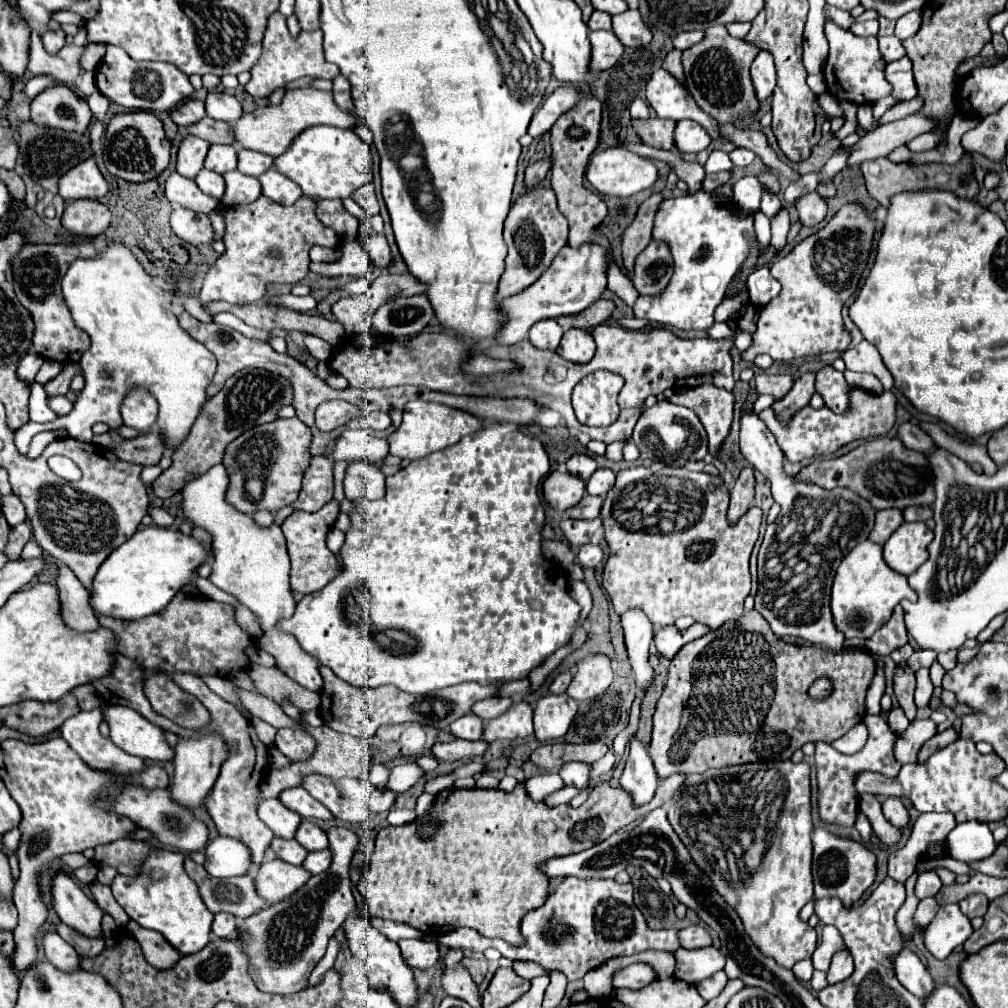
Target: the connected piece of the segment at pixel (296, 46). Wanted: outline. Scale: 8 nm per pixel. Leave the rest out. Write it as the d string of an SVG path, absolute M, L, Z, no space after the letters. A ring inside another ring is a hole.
M275 12L271 14L271 18L267 20L267 30L265 30L265 38L263 38L263 52L257 60L257 64L249 70L251 72L251 80L247 82L245 90L255 96L255 98L267 98L271 96L273 90L278 88L301 85L301 79L311 84L317 79L333 80L335 74L339 74L339 68L335 64L329 64L323 56L323 32L315 30L315 32L299 32L297 38L291 36L285 16Z

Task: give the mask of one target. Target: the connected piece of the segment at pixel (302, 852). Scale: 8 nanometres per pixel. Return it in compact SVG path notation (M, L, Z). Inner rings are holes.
M273 838L273 842L271 842L271 850L273 850L279 858L283 858L285 862L295 864L295 866L303 864L303 860L305 860L305 856L307 856L307 850L305 850L297 840Z

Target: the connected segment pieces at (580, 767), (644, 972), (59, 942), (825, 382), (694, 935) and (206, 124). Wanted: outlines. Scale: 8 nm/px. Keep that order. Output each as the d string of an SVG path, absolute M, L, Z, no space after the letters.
M565 762L559 768L559 776L567 786L585 788L589 782L589 766L585 762Z
M639 962L639 964L631 964L623 970L619 970L615 974L613 980L613 988L631 988L631 990L639 990L641 986L651 984L653 980L657 980L657 972L653 970L653 966Z
M47 932L41 938L43 952L47 960L57 966L59 970L75 970L79 966L79 956L77 952L57 934L57 932Z
M825 366L817 372L817 382L815 382L817 392L823 396L825 406L829 406L833 412L843 414L849 406L849 390L851 386L845 382L843 374L837 372L833 366Z
M687 926L679 930L679 940L681 940L681 948L705 948L713 944L711 934L701 926Z
M203 118L197 124L191 124L187 128L189 134L195 134L199 138L205 138L211 144L235 144L231 138L231 124L229 122L217 122L213 118Z

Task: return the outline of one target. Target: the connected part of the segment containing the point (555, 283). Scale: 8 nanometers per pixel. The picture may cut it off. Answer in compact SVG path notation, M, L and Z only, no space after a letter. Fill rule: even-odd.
M581 244L579 248L563 246L551 266L541 274L537 282L533 282L527 290L503 300L503 314L507 316L507 324L497 336L499 344L517 344L527 338L529 328L545 318L559 318L583 312L587 306L597 302L607 290L607 248L599 244Z

